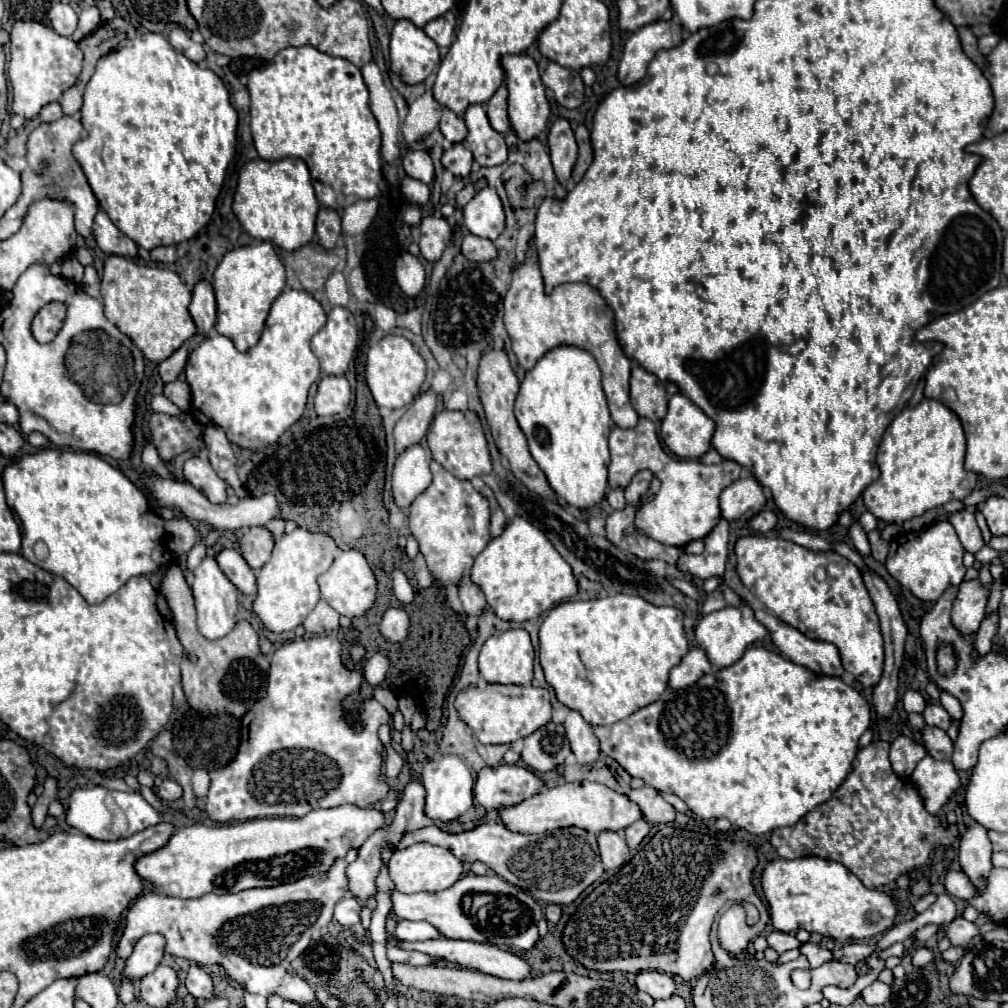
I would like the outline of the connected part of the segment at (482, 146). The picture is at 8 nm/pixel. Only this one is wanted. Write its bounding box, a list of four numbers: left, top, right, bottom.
[464,104,508,166]

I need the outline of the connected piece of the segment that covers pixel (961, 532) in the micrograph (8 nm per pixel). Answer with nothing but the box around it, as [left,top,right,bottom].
[944,508,984,554]

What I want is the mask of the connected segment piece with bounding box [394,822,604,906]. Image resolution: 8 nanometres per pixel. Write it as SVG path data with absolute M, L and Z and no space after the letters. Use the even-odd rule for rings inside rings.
M496 822L480 824L472 830L450 834L438 828L436 824L430 824L426 828L406 832L394 850L408 848L416 842L428 842L448 848L462 862L472 864L480 860L506 882L520 886L522 890L530 892L536 900L542 900L546 904L572 904L588 886L592 886L604 874L596 838L590 832L574 826L558 828L554 832L544 834L520 834L508 830L502 822Z

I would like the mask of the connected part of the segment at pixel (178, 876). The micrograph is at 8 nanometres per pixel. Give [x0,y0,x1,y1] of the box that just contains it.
[134,804,384,898]

